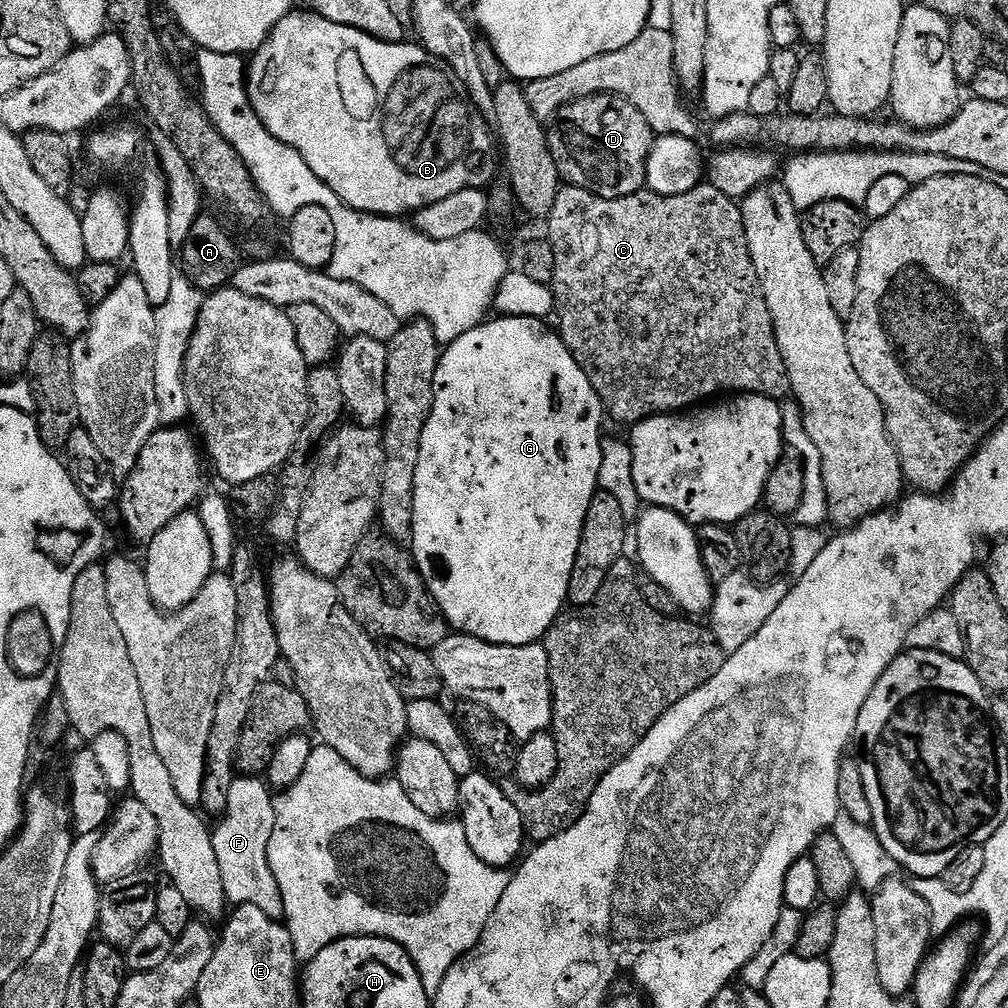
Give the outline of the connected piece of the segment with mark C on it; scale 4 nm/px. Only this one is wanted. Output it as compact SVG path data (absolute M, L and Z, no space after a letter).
M701 182L694 190L677 196L663 196L641 190L621 200L611 200L598 194L590 194L590 190L564 186L561 187L558 198L554 198L554 210L550 210L546 224L546 238L552 243L556 263L550 287L556 297L554 316L555 319L560 319L558 335L564 339L564 345L570 349L578 366L582 366L586 378L590 378L590 386L594 386L605 413L611 419L613 416L620 424L635 426L642 420L649 420L651 416L676 414L701 402L711 401L721 394L753 392L759 396L773 398L789 395L786 362L782 362L782 350L778 350L778 338L774 334L770 310L766 306L764 291L754 270L754 262L750 258L744 214L741 205L722 194L722 190L710 183Z

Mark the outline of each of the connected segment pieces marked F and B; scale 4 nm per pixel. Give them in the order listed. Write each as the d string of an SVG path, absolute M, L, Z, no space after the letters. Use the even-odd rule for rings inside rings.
M241 775L237 778L234 786L230 786L230 802L226 802L226 810L217 824L220 825L213 827L211 834L214 855L218 858L218 871L222 874L225 901L232 906L258 906L258 910L262 910L262 914L266 914L271 920L280 920L284 915L282 890L278 890L278 878L274 878L274 870L270 870L268 861L270 834L274 834L276 825L276 801L267 783L255 776Z
M293 10L288 16L275 26L269 38L256 52L251 53L250 63L246 68L246 83L248 85L248 97L254 114L278 138L278 142L286 142L338 194L338 198L348 208L356 212L367 212L369 216L391 216L404 218L409 214L415 214L421 208L434 206L436 202L442 202L444 198L450 198L452 194L458 194L458 190L470 190L478 188L487 189L488 183L496 176L496 160L498 164L498 144L494 139L494 132L488 129L489 121L472 107L472 99L464 91L460 80L443 64L438 57L430 54L419 43L401 42L388 44L384 40L374 38L357 28L342 26L338 22L330 22L326 18L316 15L315 11L299 12Z

